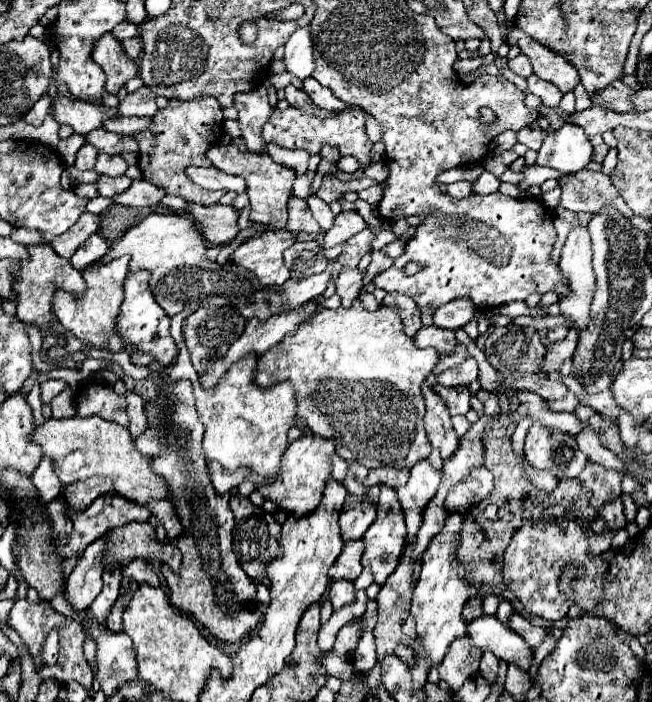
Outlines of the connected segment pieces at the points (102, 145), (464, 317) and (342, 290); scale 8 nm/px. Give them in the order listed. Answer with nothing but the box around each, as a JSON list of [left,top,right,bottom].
[[86,129,138,155],[434,299,474,329],[336,267,364,307]]

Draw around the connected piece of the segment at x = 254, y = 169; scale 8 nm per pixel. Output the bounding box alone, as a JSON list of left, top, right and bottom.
[206,145,296,229]

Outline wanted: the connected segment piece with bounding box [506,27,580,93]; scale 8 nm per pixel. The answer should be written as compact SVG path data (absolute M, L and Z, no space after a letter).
M518 27L512 29L506 43L508 45L518 45L522 49L522 53L530 57L534 73L540 79L546 79L546 81L554 83L562 93L572 91L580 83L578 71L562 55L542 47L538 41L534 41L526 33L522 33Z

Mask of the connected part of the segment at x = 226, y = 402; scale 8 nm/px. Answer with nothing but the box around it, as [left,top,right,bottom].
[165,341,296,477]

